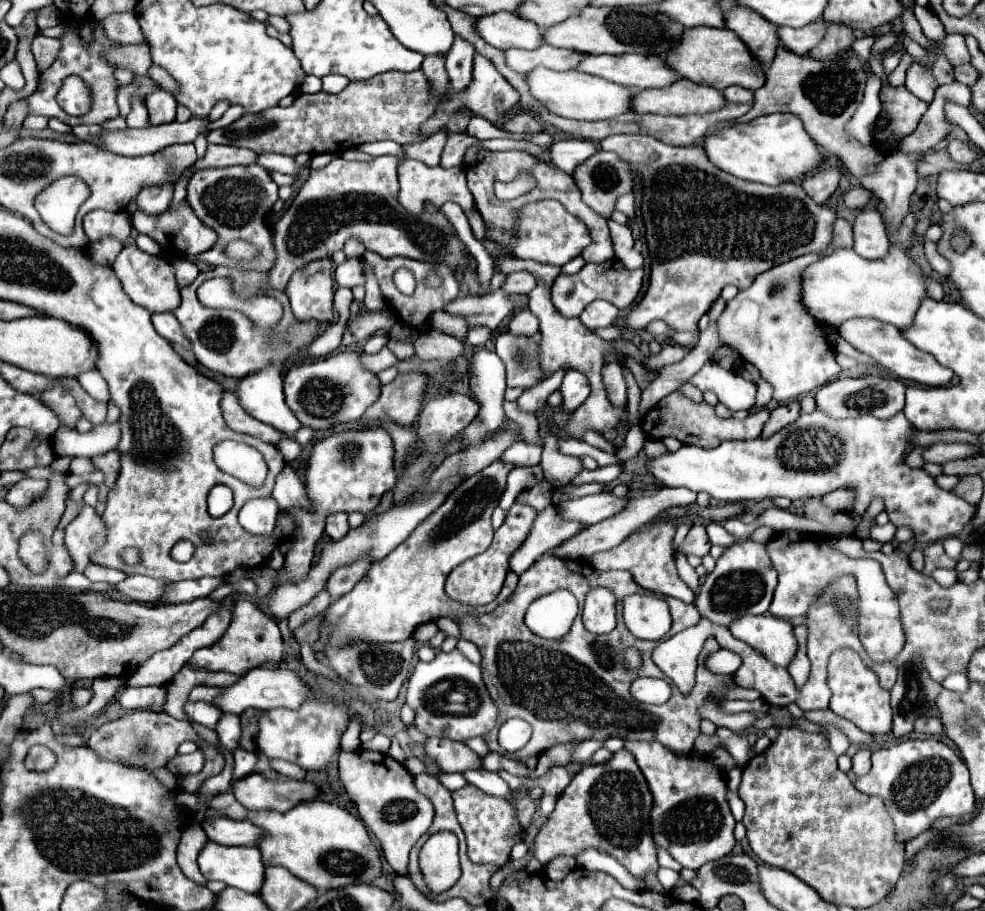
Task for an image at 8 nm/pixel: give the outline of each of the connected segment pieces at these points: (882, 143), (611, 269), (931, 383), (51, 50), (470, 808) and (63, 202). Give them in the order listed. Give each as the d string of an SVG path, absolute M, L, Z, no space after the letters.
M904 85L882 87L880 99L882 115L872 125L872 137L874 147L882 155L888 155L906 135L910 135L916 129L920 117L928 109L928 103L914 97Z
M610 259L600 265L588 263L576 275L562 273L554 281L552 301L564 317L580 317L580 313L586 309L586 305L590 305L596 299L606 299L612 305L616 305L618 309L626 309L638 297L638 293L642 289L642 279L644 279L644 269L626 269L618 259Z
M848 319L840 325L840 337L846 339L848 343L852 343L858 351L870 355L874 361L878 361L880 365L884 365L888 371L892 371L894 377L898 379L906 379L906 381L916 381L920 385L928 385L928 387L944 387L950 383L952 379L952 371L944 365L940 365L930 353L920 351L918 347L914 347L900 329L896 329L894 325L876 321L876 319Z
M40 33L34 37L32 53L34 53L34 59L36 59L36 65L38 65L40 73L46 71L52 65L58 51L60 51L60 41L58 39L50 39L50 37L44 37Z
M474 785L458 789L452 793L458 821L464 829L468 841L468 857L472 863L494 863L498 867L510 861L510 851L516 843L524 841L524 827L516 819L516 809L506 799L486 795Z
M62 177L36 197L36 209L44 223L56 233L68 235L78 207L88 199L88 185L78 177Z

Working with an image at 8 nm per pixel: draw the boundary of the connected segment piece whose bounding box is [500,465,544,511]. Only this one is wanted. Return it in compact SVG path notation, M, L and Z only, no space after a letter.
M538 465L534 467L516 467L508 473L508 481L506 481L506 489L500 497L500 509L508 511L514 503L514 499L518 497L518 493L534 487L536 483L540 483L544 479L542 469Z

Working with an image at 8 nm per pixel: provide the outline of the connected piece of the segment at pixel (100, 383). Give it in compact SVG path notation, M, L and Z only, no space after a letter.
M88 371L88 373L82 373L80 377L78 377L78 381L80 381L80 385L96 399L96 401L108 401L110 399L110 395L108 395L108 383L106 383L106 379L98 373L98 371Z

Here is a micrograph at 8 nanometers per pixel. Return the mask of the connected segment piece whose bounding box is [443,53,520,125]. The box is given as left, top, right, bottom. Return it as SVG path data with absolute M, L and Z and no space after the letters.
M474 55L474 71L472 83L460 91L444 108L446 114L466 106L470 107L478 117L488 119L490 123L500 125L504 113L516 105L520 95L516 89L496 71L490 59L482 55Z

